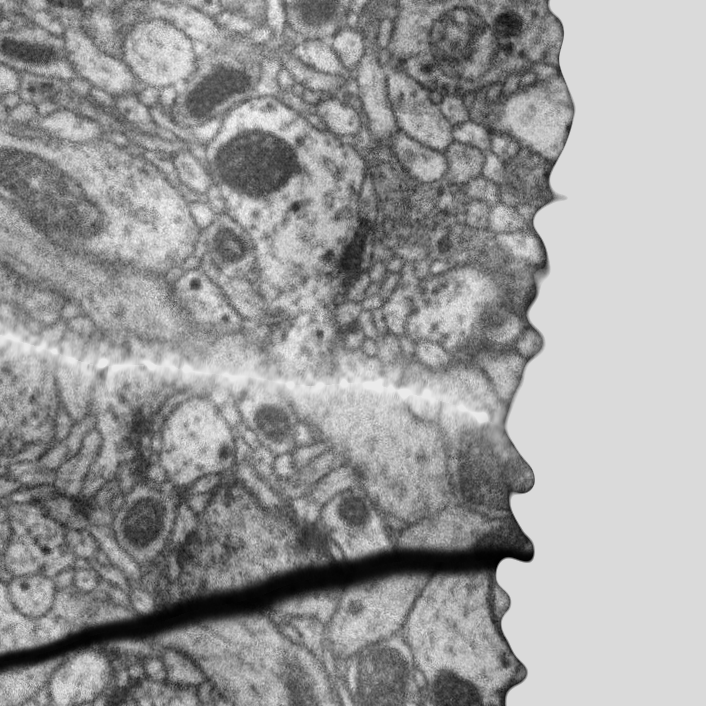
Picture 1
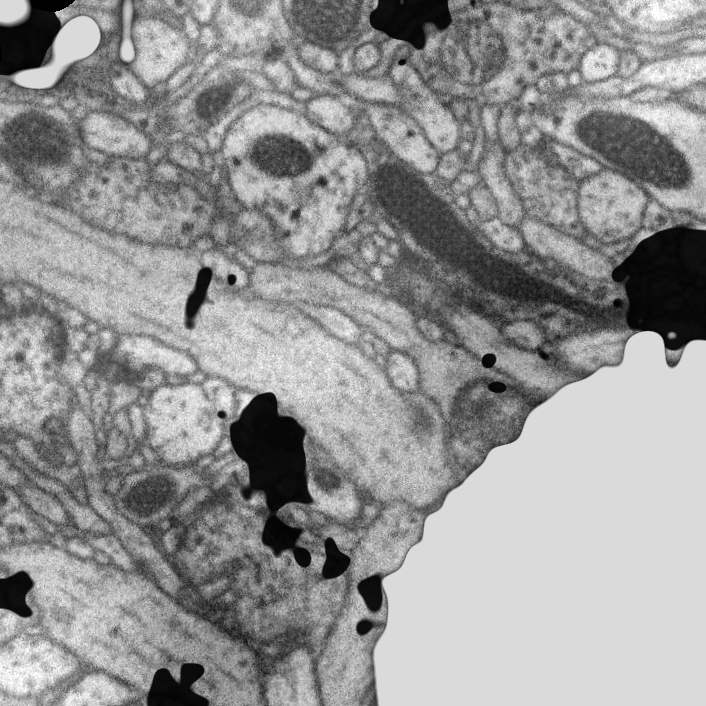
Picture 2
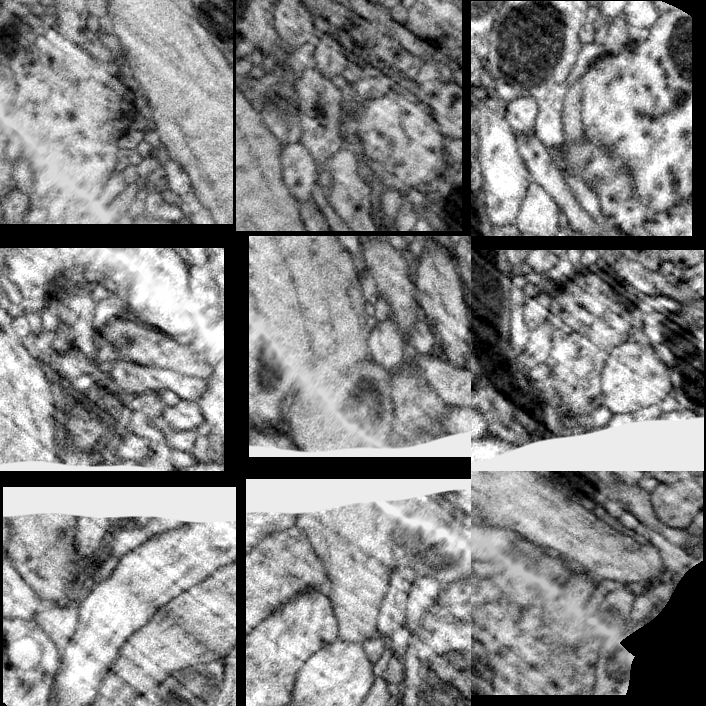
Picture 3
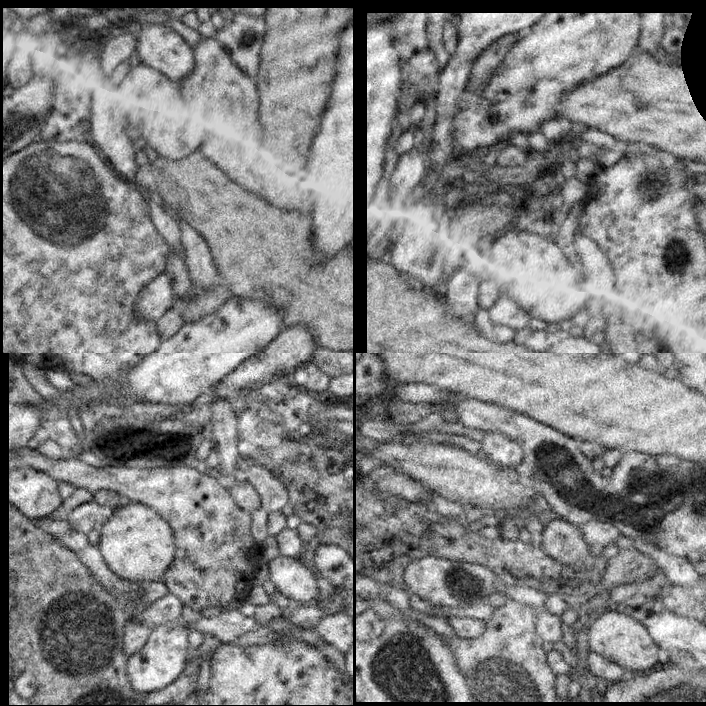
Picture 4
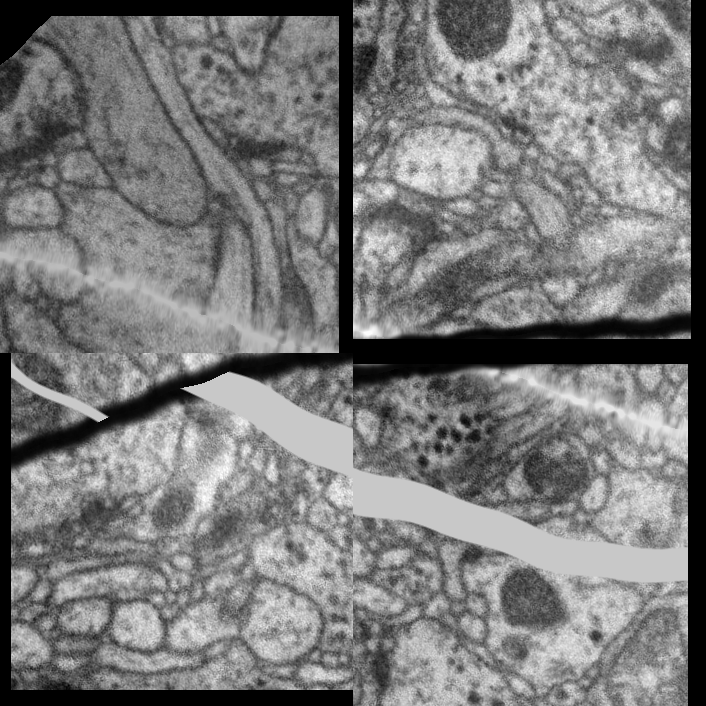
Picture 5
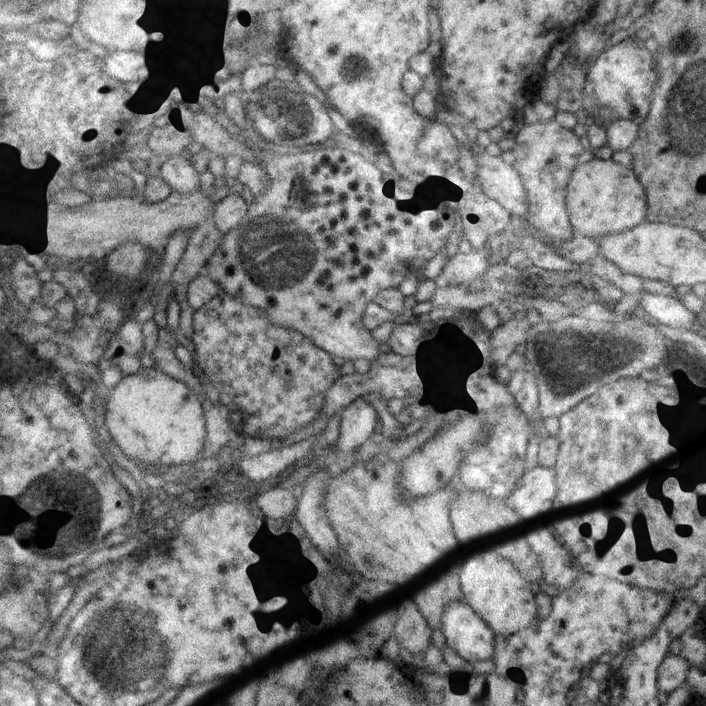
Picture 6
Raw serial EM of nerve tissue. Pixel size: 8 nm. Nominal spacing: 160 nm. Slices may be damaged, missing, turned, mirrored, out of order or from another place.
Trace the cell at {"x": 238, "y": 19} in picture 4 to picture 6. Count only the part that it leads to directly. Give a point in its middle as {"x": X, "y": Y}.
{"x": 414, "y": 631}

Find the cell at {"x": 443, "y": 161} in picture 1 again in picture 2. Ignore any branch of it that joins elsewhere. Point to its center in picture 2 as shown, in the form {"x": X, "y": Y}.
{"x": 400, "y": 132}

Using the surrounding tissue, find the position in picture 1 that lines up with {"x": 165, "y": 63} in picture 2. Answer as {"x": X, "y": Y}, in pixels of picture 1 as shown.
{"x": 158, "y": 66}

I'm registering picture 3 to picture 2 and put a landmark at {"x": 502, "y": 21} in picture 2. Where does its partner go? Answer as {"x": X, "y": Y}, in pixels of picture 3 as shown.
{"x": 653, "y": 162}

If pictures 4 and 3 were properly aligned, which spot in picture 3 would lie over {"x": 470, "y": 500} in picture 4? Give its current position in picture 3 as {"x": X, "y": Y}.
{"x": 367, "y": 142}

